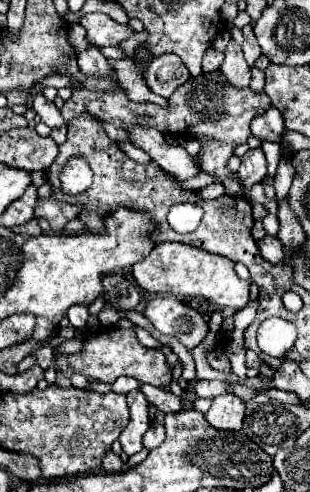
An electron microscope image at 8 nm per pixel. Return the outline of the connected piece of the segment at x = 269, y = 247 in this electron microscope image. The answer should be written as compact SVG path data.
M262 238L258 244L258 250L260 250L260 256L268 262L280 262L282 260L282 244L278 238Z

